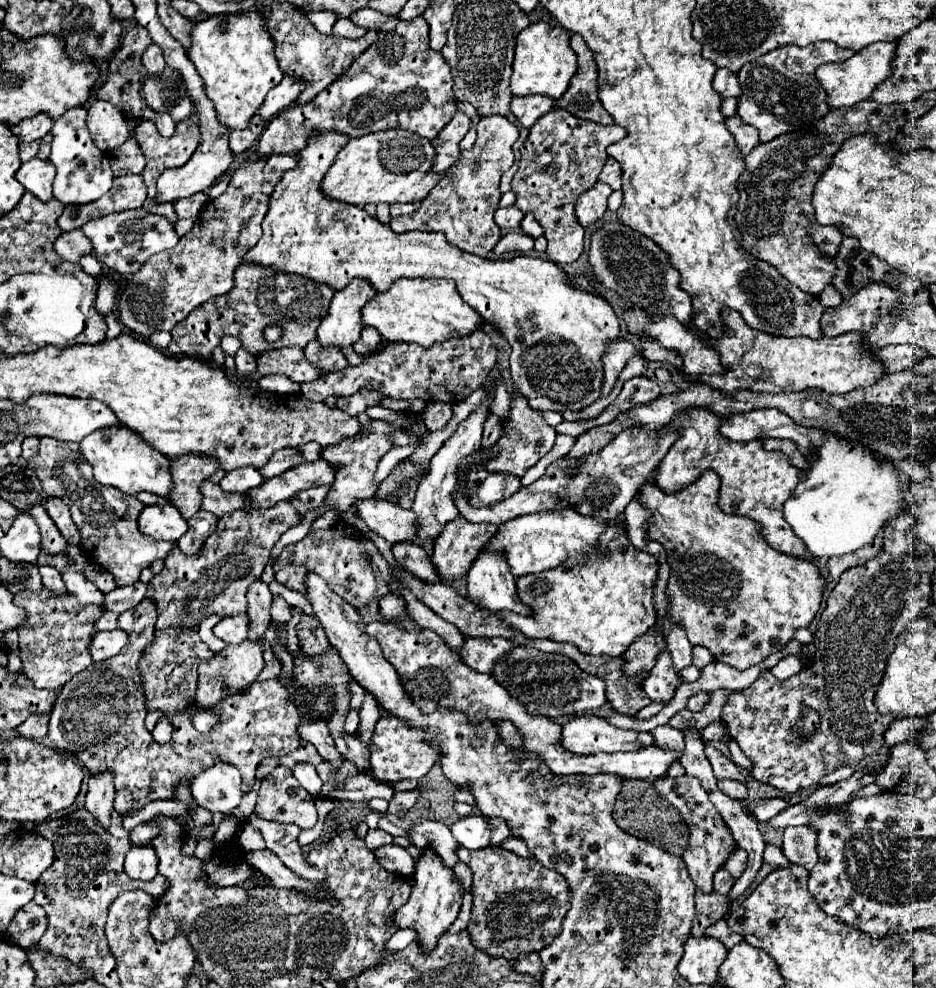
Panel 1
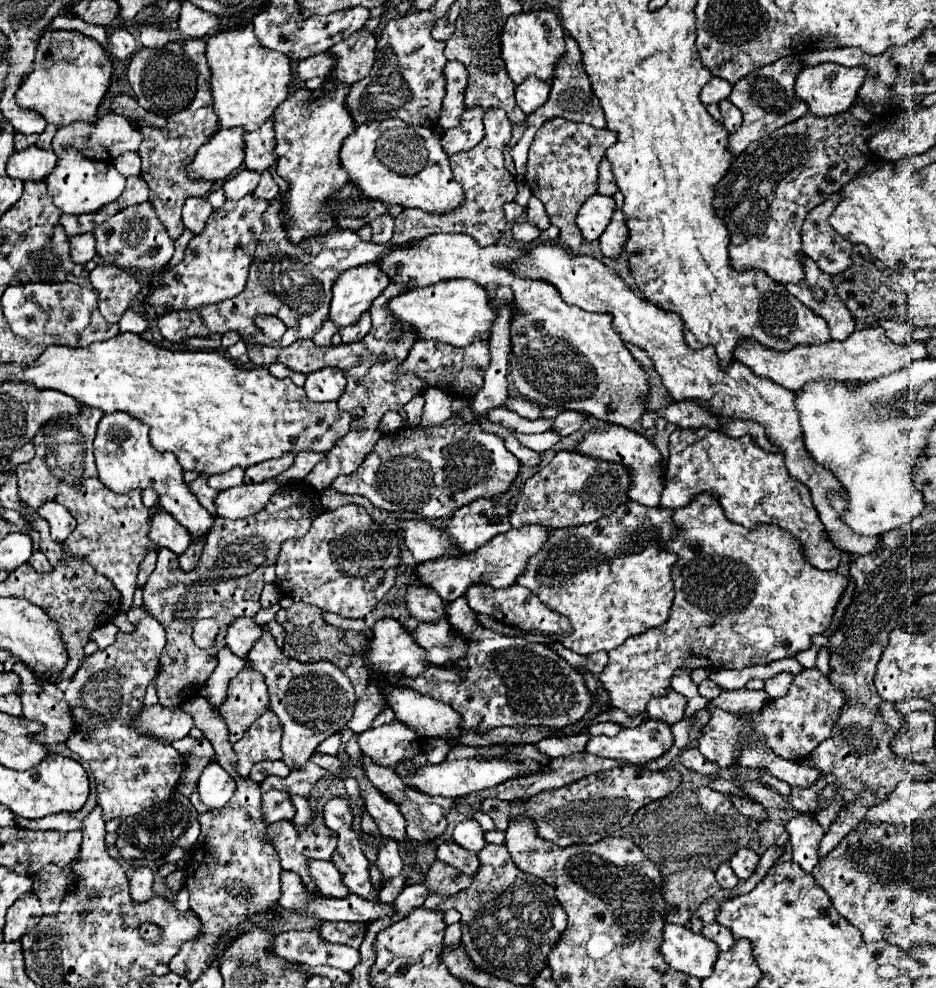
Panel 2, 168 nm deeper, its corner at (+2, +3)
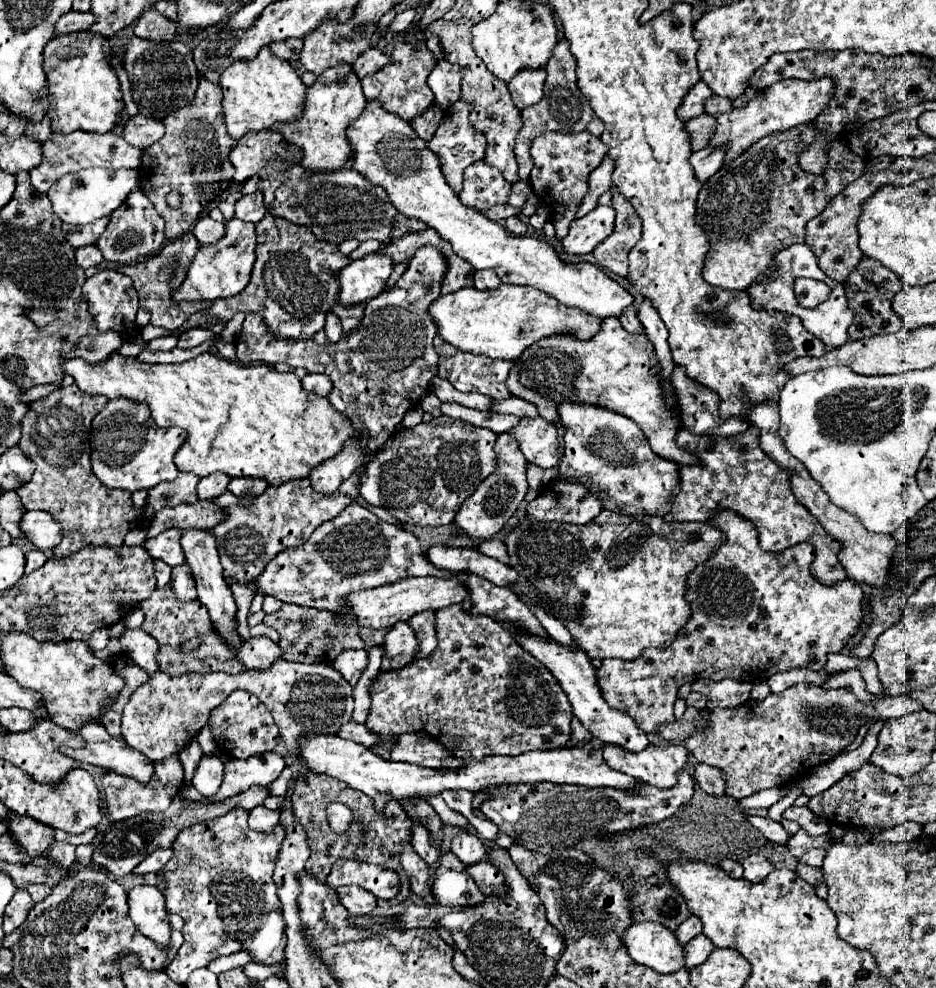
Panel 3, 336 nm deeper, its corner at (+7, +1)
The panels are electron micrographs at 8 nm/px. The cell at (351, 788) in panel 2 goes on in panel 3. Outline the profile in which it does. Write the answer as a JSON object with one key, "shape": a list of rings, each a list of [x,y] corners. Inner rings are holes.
{"shape":[[[358,680],[358,684],[354,686],[354,702],[356,702],[356,710],[352,714],[352,720],[356,722],[366,722],[366,716],[370,714],[370,696],[368,696],[368,686],[370,682],[366,680]]]}

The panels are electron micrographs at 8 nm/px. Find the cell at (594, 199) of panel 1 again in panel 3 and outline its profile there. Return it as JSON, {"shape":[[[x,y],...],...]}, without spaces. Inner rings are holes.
{"shape":[[[596,206],[590,214],[570,224],[570,232],[560,240],[566,254],[590,254],[614,230],[614,208]]]}

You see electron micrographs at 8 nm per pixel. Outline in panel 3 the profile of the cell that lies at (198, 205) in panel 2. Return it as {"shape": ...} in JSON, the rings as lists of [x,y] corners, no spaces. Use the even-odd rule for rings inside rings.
{"shape":[[[202,216],[196,222],[192,232],[198,238],[198,242],[202,246],[206,246],[206,244],[216,244],[226,234],[226,226],[224,226],[224,222],[214,222],[210,216]]]}

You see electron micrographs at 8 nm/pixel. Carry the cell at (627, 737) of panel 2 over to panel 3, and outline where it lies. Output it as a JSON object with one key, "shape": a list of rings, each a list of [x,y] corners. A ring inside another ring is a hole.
{"shape":[[[682,744],[654,746],[634,754],[618,746],[604,746],[606,762],[636,780],[642,780],[656,788],[672,788],[678,782],[678,772],[690,762],[688,750]]]}

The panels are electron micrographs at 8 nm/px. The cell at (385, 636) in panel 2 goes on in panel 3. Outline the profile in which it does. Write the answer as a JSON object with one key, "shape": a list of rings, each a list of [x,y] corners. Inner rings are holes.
{"shape":[[[346,650],[338,654],[332,668],[336,668],[336,672],[340,672],[348,684],[356,686],[366,664],[368,664],[368,654],[364,650]]]}

